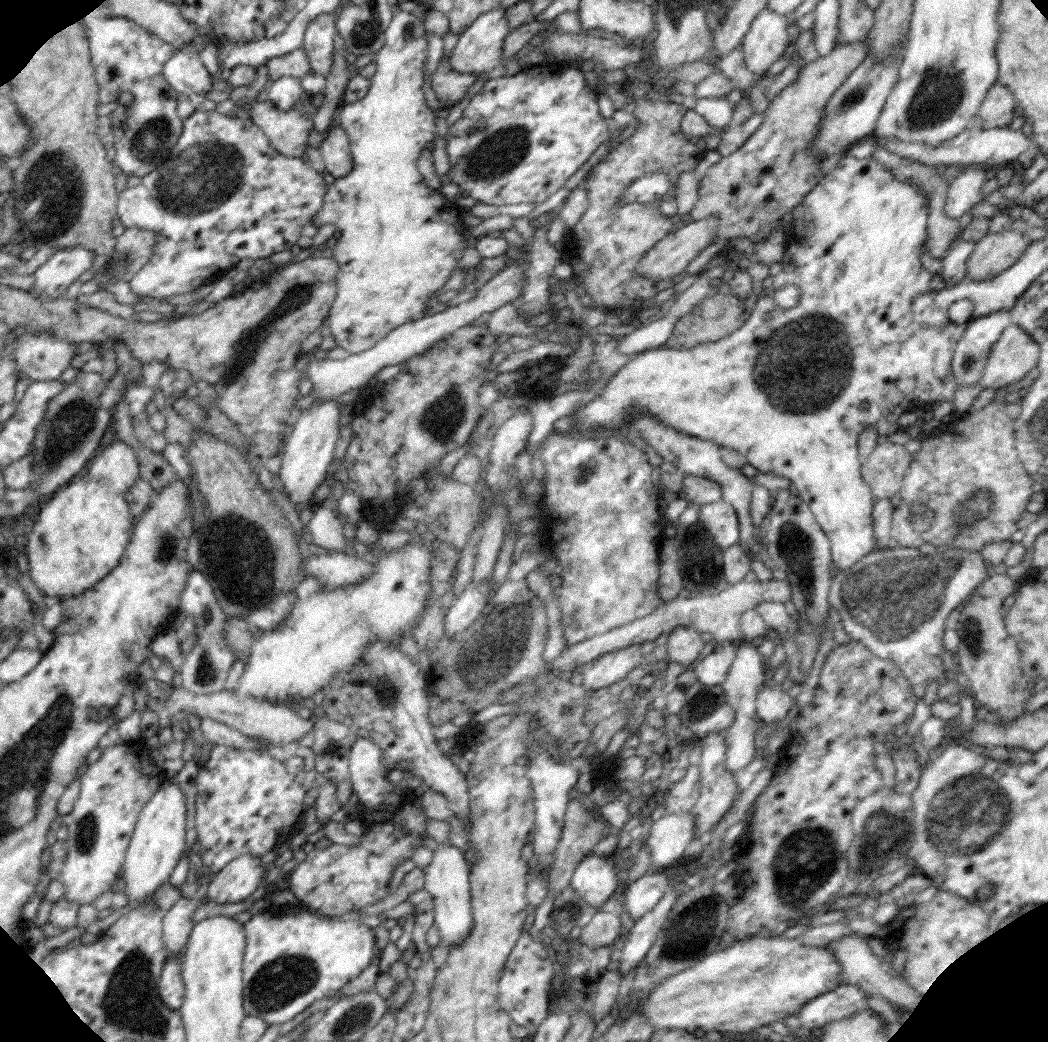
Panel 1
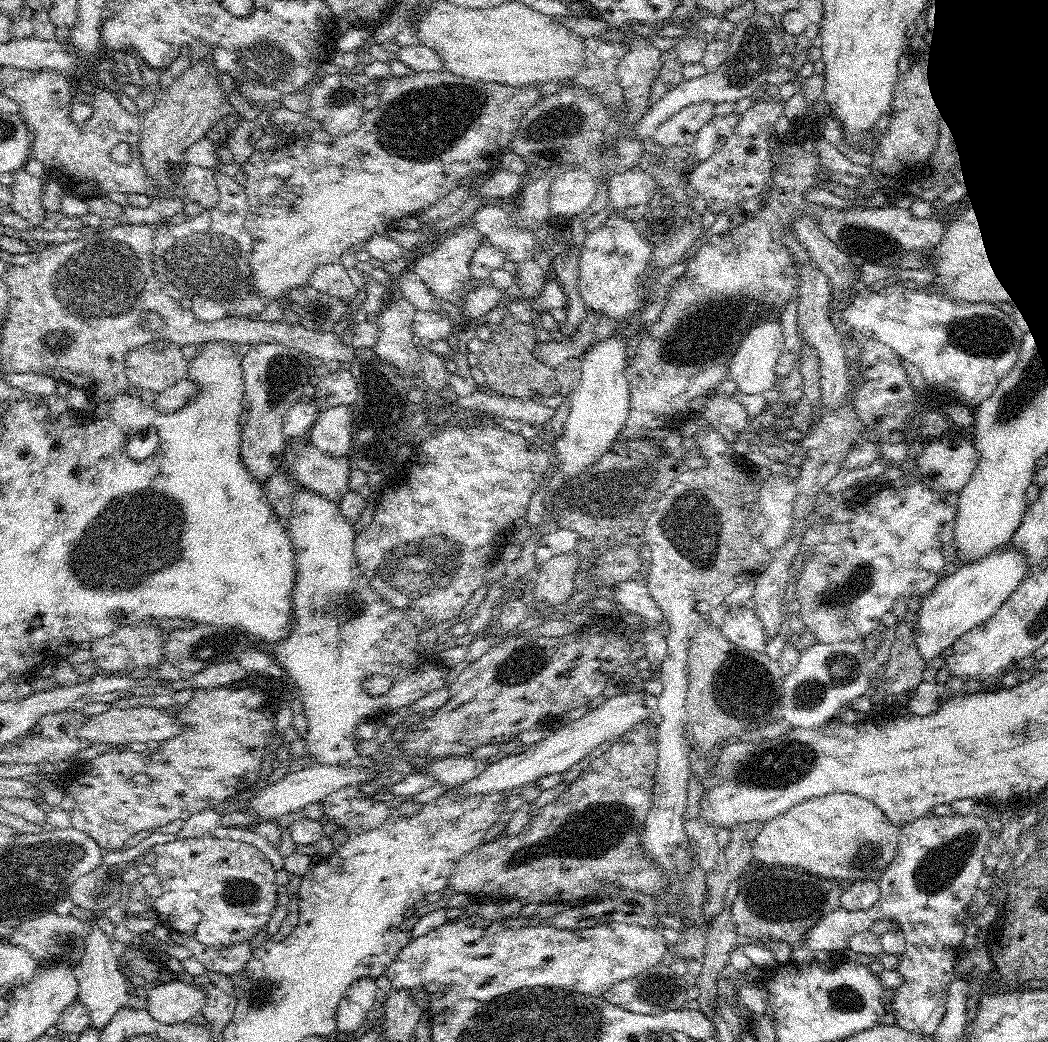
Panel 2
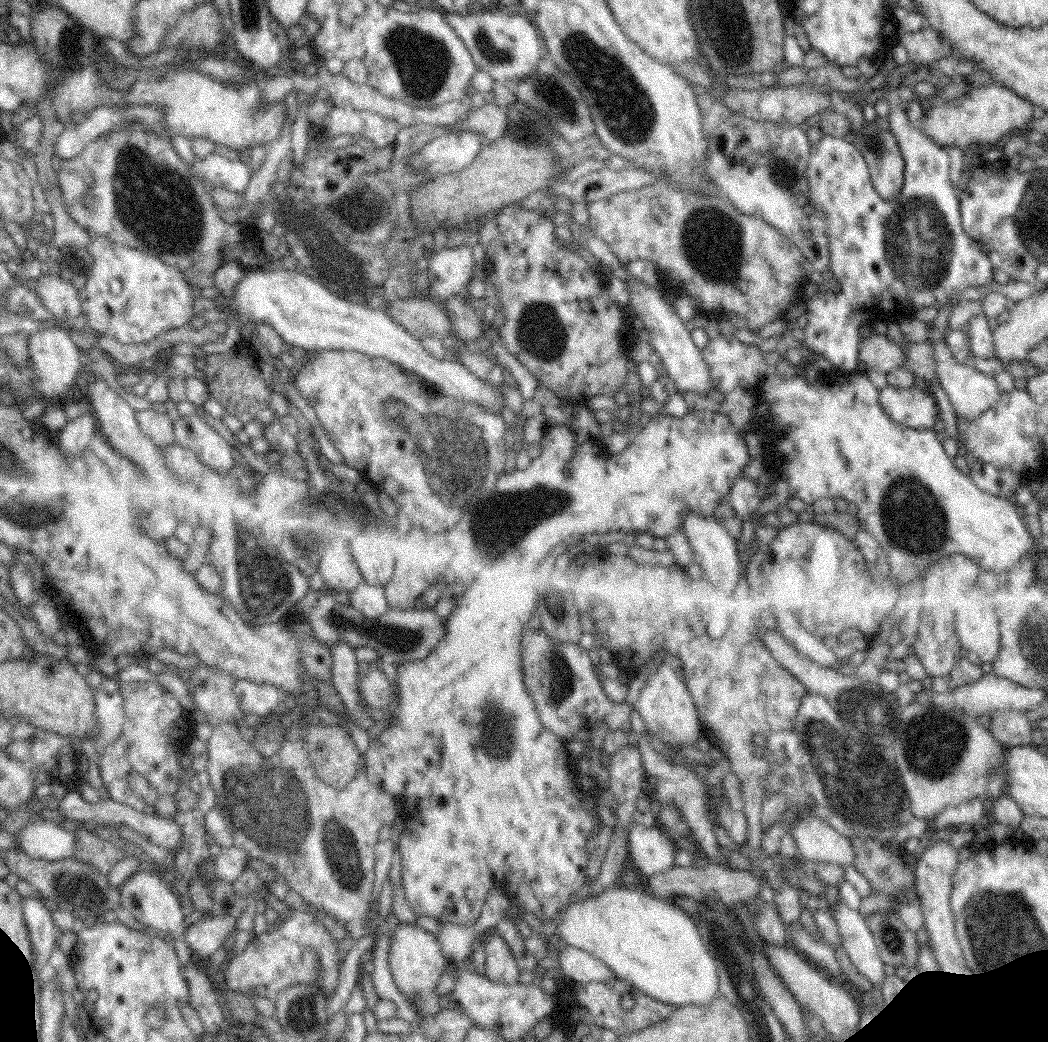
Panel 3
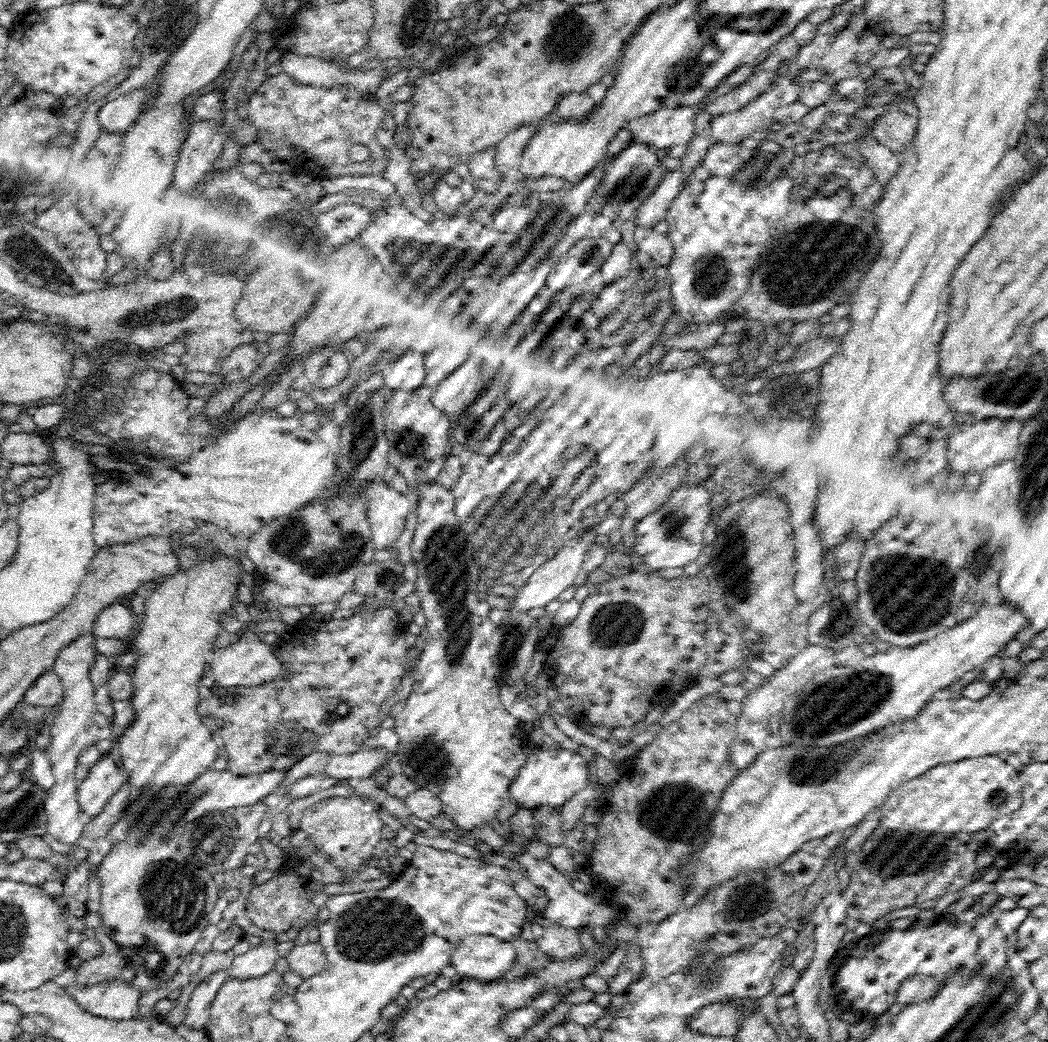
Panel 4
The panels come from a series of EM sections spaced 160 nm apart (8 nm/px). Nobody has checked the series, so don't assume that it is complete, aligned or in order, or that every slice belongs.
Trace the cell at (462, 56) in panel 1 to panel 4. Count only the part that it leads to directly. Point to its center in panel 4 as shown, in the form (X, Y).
(259, 961)

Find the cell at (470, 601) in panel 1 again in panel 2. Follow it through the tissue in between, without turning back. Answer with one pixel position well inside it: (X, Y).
(558, 543)

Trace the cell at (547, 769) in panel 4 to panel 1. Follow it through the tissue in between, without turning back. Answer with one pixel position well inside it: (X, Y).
(307, 452)

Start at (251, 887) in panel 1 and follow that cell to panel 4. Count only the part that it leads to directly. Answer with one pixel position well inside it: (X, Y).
(977, 446)

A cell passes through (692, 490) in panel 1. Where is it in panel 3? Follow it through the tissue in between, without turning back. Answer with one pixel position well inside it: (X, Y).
(417, 583)

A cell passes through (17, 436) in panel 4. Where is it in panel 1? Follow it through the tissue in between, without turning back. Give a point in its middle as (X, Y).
(992, 255)

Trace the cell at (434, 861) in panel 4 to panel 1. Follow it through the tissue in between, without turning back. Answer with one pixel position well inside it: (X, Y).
(398, 245)

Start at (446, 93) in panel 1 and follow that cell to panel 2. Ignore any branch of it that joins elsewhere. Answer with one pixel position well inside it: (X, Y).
(222, 1001)

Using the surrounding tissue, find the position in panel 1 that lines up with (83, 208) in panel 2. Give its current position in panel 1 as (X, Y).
(1024, 574)

